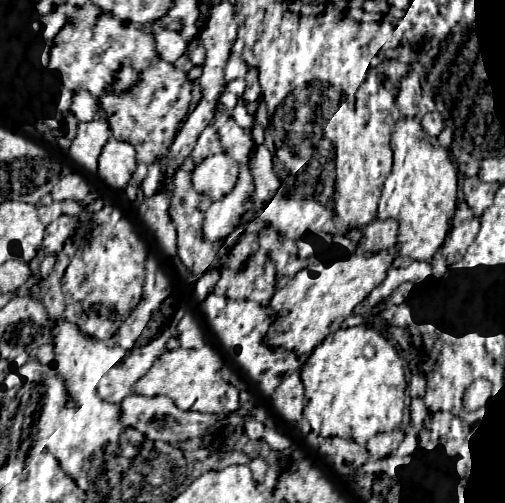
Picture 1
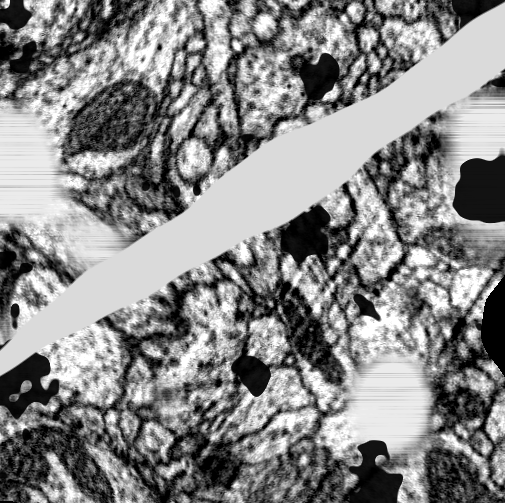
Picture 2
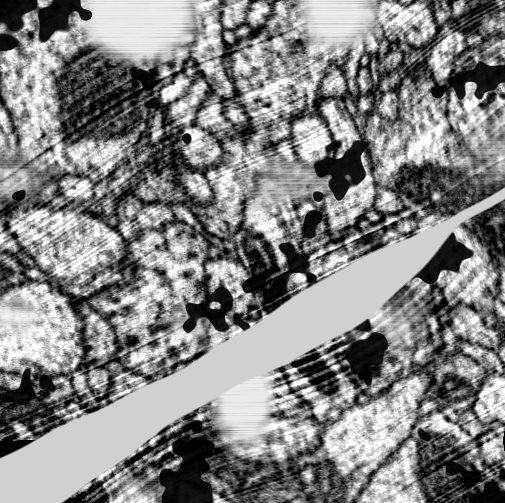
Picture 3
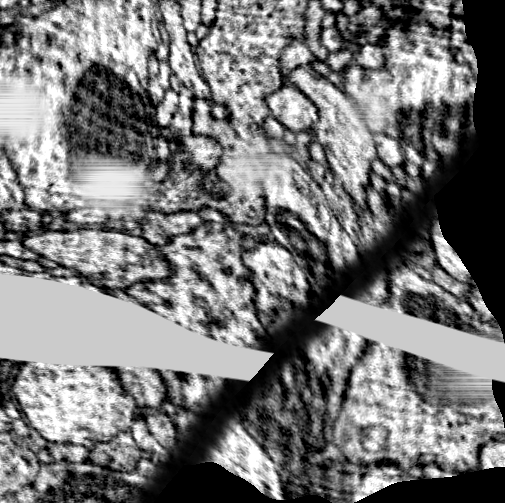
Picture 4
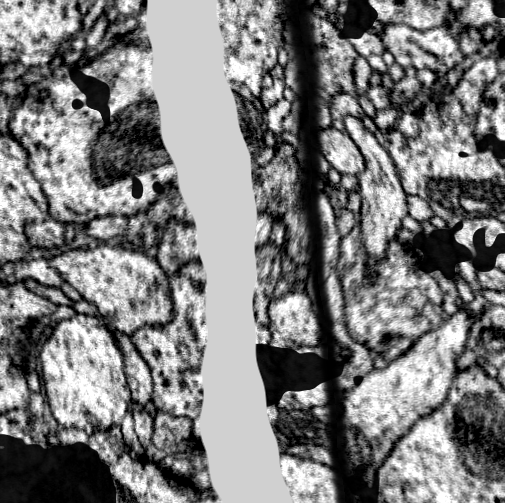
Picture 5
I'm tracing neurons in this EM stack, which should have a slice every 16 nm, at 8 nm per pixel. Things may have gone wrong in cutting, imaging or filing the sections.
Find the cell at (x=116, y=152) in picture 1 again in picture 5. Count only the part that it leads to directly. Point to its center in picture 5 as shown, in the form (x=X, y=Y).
(x=339, y=148)

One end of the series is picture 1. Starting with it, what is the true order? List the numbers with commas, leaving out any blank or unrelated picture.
1, 2, 3, 4, 5

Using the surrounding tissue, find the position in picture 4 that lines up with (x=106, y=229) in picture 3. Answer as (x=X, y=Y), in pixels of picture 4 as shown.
(x=129, y=238)

